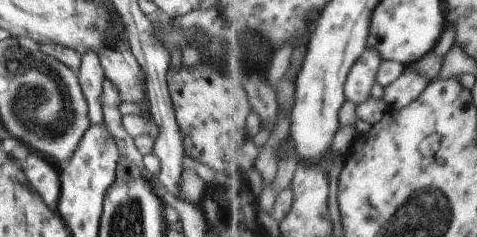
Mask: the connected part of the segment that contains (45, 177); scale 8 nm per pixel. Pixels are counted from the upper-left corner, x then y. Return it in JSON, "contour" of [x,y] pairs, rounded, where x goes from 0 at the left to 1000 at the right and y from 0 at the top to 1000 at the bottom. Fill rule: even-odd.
{"contour":[[[59,654],[50,679],[50,738],[63,772],[63,789],[96,848],[96,865],[105,865],[105,882],[117,890],[117,848],[126,831],[126,764],[122,747],[126,705],[109,688],[109,705],[92,679],[92,654]],[[117,722],[122,730],[117,730]]]}

